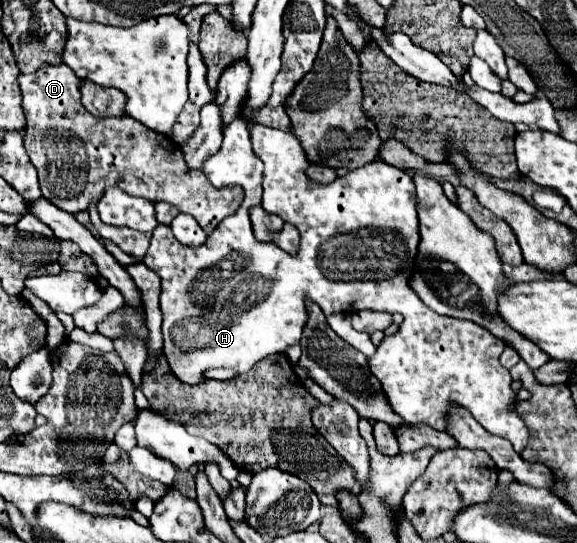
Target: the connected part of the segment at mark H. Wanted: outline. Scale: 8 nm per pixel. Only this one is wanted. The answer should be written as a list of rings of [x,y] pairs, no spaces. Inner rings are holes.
[[[253,124],[251,144],[253,152],[265,164],[263,206],[269,214],[281,216],[283,222],[295,224],[301,234],[297,256],[289,256],[287,252],[275,248],[277,254],[271,254],[271,258],[261,258],[261,264],[257,264],[255,258],[239,258],[239,254],[231,254],[231,248],[227,248],[227,244],[223,242],[225,222],[221,222],[207,236],[207,242],[203,246],[183,246],[181,242],[177,242],[171,230],[153,230],[157,226],[153,202],[129,196],[121,188],[105,188],[97,204],[97,212],[105,224],[127,226],[139,232],[153,232],[145,256],[145,266],[161,276],[161,312],[165,338],[163,354],[173,376],[177,376],[183,384],[201,384],[201,380],[231,380],[233,376],[241,376],[251,370],[263,358],[285,352],[289,346],[299,344],[305,326],[303,298],[311,298],[315,304],[319,304],[325,316],[361,310],[386,311],[391,314],[397,312],[405,318],[399,326],[399,332],[387,336],[377,352],[369,358],[369,370],[381,382],[391,410],[399,414],[407,424],[427,422],[435,430],[447,430],[447,414],[451,406],[463,406],[487,432],[507,438],[513,444],[514,450],[520,453],[529,442],[529,430],[517,414],[517,396],[511,390],[511,374],[499,364],[505,342],[469,320],[439,316],[437,312],[421,304],[421,298],[407,282],[419,244],[413,176],[399,168],[389,168],[389,164],[381,160],[373,160],[353,172],[347,172],[341,178],[335,178],[333,184],[323,186],[311,182],[305,176],[303,148],[299,140],[293,140],[293,136],[289,136],[289,132]],[[387,232],[397,232],[397,236],[401,236],[401,242],[391,240],[391,234]],[[349,268],[397,274],[387,278],[379,276],[379,280],[349,280]]]

